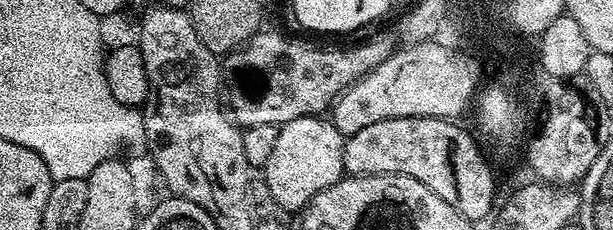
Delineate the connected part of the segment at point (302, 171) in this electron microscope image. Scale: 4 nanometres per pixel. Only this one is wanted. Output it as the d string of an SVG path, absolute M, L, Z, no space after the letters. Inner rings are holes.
M322 115L293 118L293 122L282 125L277 134L277 143L269 162L261 170L261 179L278 205L292 214L304 208L321 190L333 186L343 179L343 142L337 126Z

